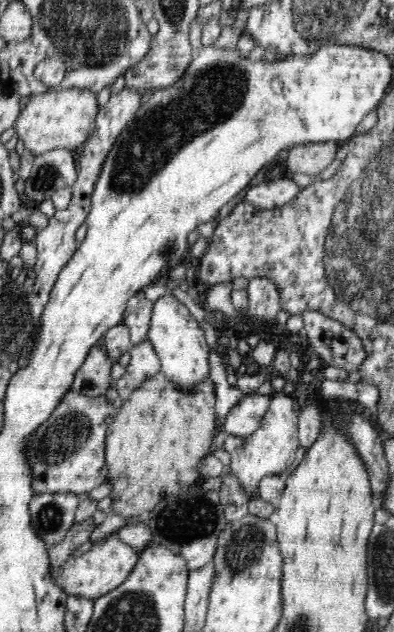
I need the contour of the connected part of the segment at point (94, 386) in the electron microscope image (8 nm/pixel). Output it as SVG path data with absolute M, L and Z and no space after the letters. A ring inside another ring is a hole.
M94 347L84 364L74 373L72 389L86 397L105 395L112 385L112 361L106 351Z

